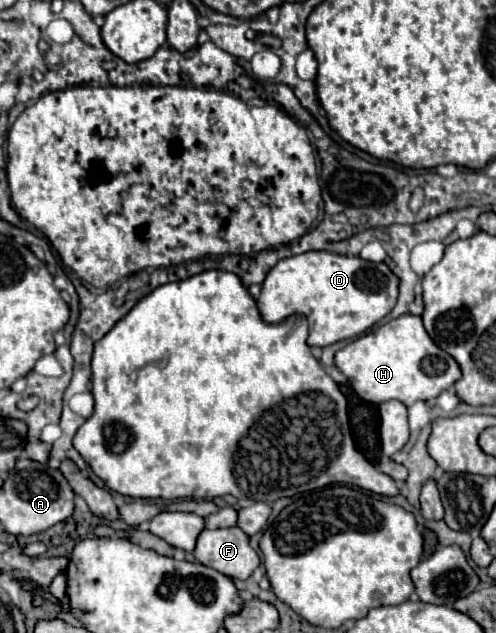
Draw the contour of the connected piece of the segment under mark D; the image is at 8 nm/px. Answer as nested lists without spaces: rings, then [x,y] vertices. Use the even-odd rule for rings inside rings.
[[[303,252],[283,258],[269,270],[257,304],[263,320],[271,324],[277,324],[291,314],[307,316],[313,330],[313,336],[309,336],[307,342],[309,346],[323,348],[367,332],[393,310],[397,296],[399,278],[385,262],[375,264],[357,256],[333,252]]]

